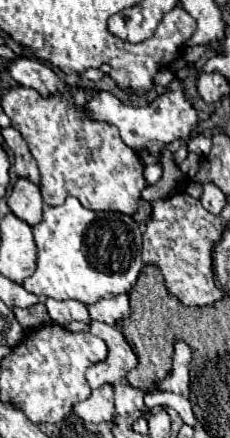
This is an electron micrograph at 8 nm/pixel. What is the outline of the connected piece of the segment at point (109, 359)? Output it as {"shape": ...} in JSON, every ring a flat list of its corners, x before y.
{"shape":[[91,321,89,333,101,337,109,349,109,355,101,363,95,363,85,371,89,387,95,389,95,387,101,387,103,383,123,381,125,375,133,367,137,367,137,355,133,353,133,349,129,347,129,343,121,335,121,331,117,331,111,325,99,323,99,321]]}

